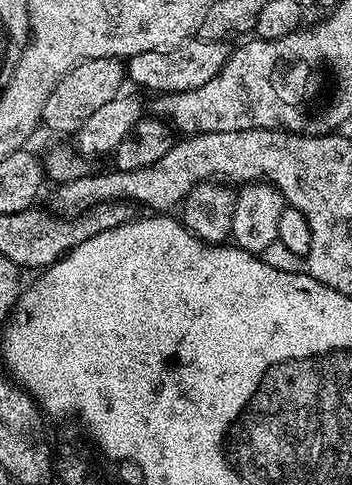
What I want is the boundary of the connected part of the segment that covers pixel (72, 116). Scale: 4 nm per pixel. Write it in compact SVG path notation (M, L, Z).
M100 57L81 61L75 68L69 70L67 75L63 75L55 91L47 95L47 103L41 116L44 128L54 129L57 133L76 134L82 123L102 107L103 103L108 103L119 96L122 92L121 84L126 84L126 81L126 66L118 58Z

